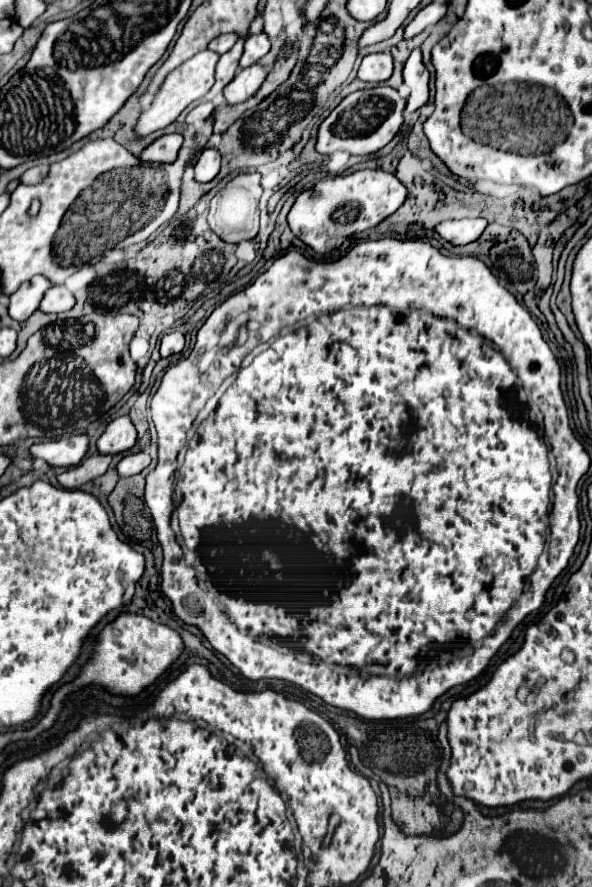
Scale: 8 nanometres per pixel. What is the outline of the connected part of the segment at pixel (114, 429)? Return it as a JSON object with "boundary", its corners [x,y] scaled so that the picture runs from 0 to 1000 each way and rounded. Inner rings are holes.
{"boundary":[[[201,469],[167,492],[164,505],[171,512],[201,512],[201,510],[221,507],[228,496],[231,496],[231,485],[228,485],[221,471]]]}

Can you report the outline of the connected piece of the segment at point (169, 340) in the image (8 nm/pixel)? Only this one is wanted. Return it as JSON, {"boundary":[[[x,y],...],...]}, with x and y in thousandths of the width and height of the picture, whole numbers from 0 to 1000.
{"boundary":[[[285,374],[272,381],[272,404],[282,404],[289,399],[306,397],[313,390],[313,381],[306,374]]]}

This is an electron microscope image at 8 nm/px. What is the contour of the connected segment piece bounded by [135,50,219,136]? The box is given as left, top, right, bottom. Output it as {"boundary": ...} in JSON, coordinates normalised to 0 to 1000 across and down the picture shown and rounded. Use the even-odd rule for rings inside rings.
{"boundary":[[[343,56],[336,61],[329,61],[326,65],[319,65],[316,70],[309,70],[306,74],[299,74],[292,81],[282,83],[272,101],[265,104],[258,117],[235,131],[231,135],[231,142],[228,142],[228,151],[231,153],[248,153],[262,147],[275,147],[279,142],[285,142],[289,138],[299,135],[299,131],[329,113],[340,113],[353,99],[360,97],[363,92],[363,72],[370,68],[370,61],[360,59],[360,56]]]}

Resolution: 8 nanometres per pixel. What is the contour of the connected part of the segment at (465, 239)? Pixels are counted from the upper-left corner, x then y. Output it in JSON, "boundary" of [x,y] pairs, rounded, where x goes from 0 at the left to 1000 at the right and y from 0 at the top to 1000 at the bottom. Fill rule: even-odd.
{"boundary":[[[816,246],[755,248],[755,250],[745,250],[735,259],[745,264],[745,268],[762,273],[765,277],[779,277],[779,275],[802,273],[816,264],[819,255],[823,255],[823,248],[816,248]]]}

